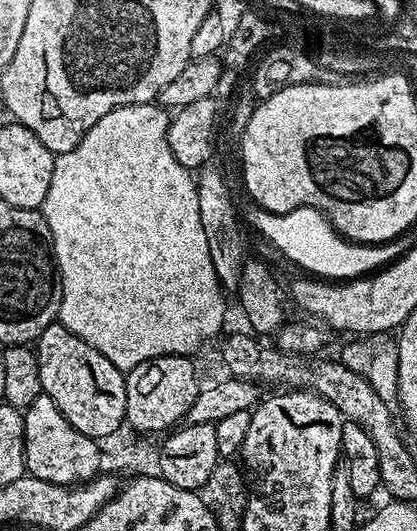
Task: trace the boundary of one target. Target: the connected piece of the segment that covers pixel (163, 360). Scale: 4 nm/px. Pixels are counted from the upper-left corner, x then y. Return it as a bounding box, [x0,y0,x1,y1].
[126,357,200,433]

